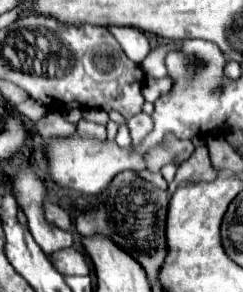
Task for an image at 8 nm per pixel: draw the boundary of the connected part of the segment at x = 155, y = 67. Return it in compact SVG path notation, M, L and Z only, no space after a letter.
M166 44L166 46L160 46L160 48L152 50L152 52L144 58L142 68L144 68L146 76L162 78L162 76L166 76L166 74L168 74L166 64L164 64L164 58L166 58L166 54L168 54L170 50L180 50L180 46L178 46L178 44Z

